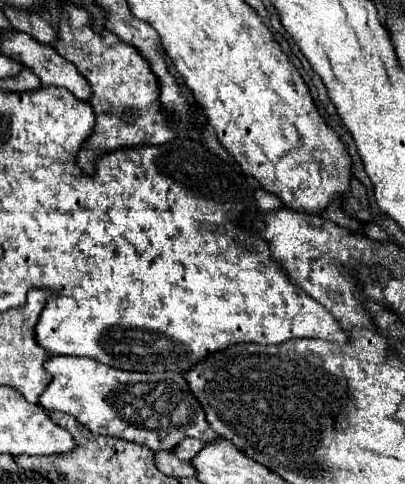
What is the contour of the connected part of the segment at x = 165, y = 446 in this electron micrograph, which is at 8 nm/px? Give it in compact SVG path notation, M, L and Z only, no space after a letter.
M53 356L45 362L53 380L39 396L45 410L75 416L95 436L115 436L147 446L153 452L173 450L183 438L215 442L219 434L211 430L205 412L187 388L187 380L177 372L125 372L91 358Z

